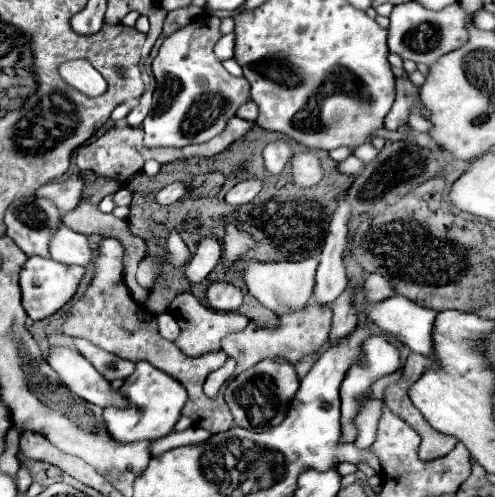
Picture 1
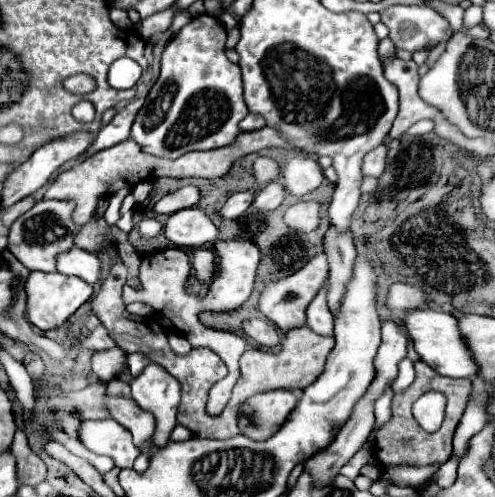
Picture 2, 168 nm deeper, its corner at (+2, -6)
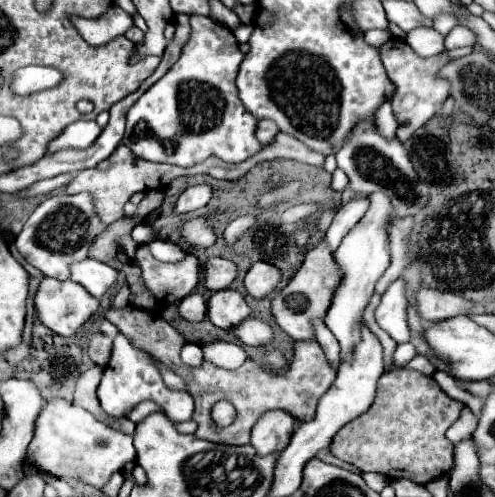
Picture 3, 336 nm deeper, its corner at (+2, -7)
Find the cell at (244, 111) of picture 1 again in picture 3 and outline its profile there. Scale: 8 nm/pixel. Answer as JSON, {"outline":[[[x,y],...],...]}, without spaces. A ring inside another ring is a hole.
{"outline":[[[271,119],[259,121],[259,125],[257,125],[257,139],[263,145],[271,145],[275,141],[275,135],[277,133],[279,133],[279,127],[275,125],[275,121],[271,121]]]}

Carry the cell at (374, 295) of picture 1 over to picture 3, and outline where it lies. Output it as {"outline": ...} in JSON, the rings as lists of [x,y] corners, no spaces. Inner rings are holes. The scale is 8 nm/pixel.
{"outline":[[[421,287],[421,291],[417,291],[417,305],[421,317],[429,323],[445,321],[457,315],[471,315],[471,307],[473,307],[471,301],[455,293],[427,289],[427,287]]]}

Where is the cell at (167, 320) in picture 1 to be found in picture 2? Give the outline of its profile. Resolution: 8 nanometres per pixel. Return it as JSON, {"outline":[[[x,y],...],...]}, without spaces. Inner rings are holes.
{"outline":[[[171,332],[169,334],[169,346],[171,346],[171,350],[173,352],[177,352],[177,354],[187,354],[191,348],[189,348],[189,342],[185,340],[185,336],[181,336],[181,334],[177,334],[177,332]]]}

